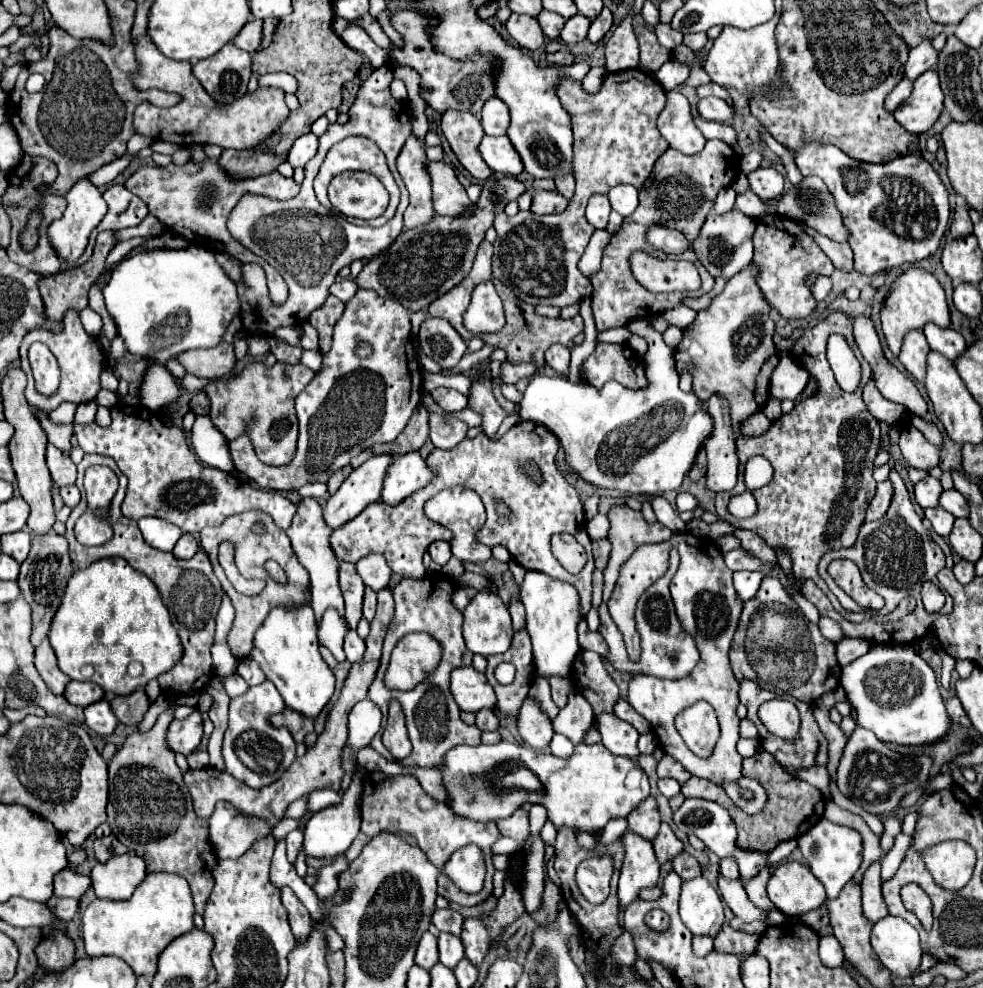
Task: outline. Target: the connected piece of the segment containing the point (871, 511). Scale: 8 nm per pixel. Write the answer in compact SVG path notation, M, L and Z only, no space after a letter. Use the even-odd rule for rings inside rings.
M886 480L886 482L878 484L876 496L872 498L872 502L870 502L868 510L866 510L866 522L882 518L886 514L888 506L890 506L890 498L892 498L892 482Z

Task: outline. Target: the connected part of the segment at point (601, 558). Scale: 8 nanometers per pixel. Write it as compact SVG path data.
M594 540L592 542L592 552L594 552L594 562L598 570L604 570L610 558L610 542L608 540Z

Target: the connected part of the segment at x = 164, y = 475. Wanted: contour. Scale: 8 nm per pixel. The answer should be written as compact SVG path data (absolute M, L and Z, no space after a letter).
M116 404L112 408L112 424L108 428L102 428L96 422L76 424L74 436L84 452L116 460L120 472L128 478L122 514L130 520L154 516L176 524L182 532L198 534L206 526L220 526L226 516L254 508L268 512L284 530L296 514L296 506L280 492L254 488L232 474L204 466L188 446L184 432L178 426L164 426L158 414L144 406Z

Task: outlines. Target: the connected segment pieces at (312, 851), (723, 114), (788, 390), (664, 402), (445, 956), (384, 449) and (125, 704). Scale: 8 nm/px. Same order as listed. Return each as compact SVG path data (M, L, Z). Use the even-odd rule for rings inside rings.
M358 770L352 776L350 786L342 792L342 800L334 806L328 806L316 814L312 814L306 830L304 830L304 850L306 856L314 858L336 858L338 854L344 854L354 838L360 832L360 796L362 796L362 784L364 784L364 770Z
M716 96L700 98L696 104L696 110L704 120L714 120L714 122L726 122L728 118L734 116L734 108L730 108L724 100Z
M782 356L778 366L772 372L768 398L774 400L796 400L808 382L808 372L792 362L788 356Z
M648 320L630 322L628 328L642 336L648 342L646 352L646 388L630 390L614 380L606 382L602 388L596 388L588 382L572 384L562 376L532 376L528 388L524 390L524 398L520 402L522 420L532 420L544 424L556 438L560 440L568 466L588 484L598 488L622 490L626 496L660 496L668 490L680 488L684 476L692 468L698 450L712 436L712 416L704 408L704 402L696 398L696 394L682 392L678 386L678 372L674 362L674 350L668 348L662 340L662 334L650 328Z
M442 932L438 936L438 948L440 948L440 962L448 968L454 968L464 958L464 946L458 936Z
M418 408L416 414L412 414L408 426L404 428L404 432L396 438L396 442L390 442L390 444L376 444L372 450L364 450L364 454L356 456L350 466L352 468L358 468L362 466L368 458L372 456L378 456L378 454L406 454L406 452L412 452L412 450L420 450L424 446L428 438L428 414L426 414L426 408Z
M142 688L128 696L112 696L112 698L108 698L108 702L110 702L110 708L116 714L116 718L122 724L132 724L132 726L140 724L144 714L150 708L150 700Z

